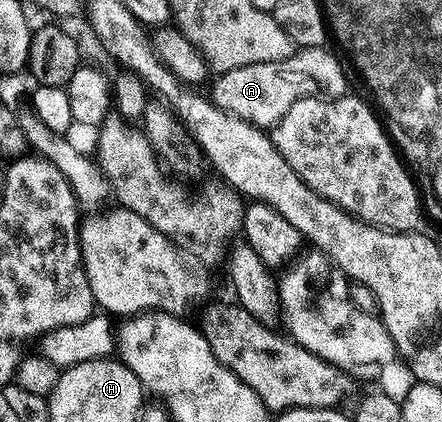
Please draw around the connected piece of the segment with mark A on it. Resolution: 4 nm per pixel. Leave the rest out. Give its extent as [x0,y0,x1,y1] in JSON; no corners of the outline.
[210,47,349,129]

